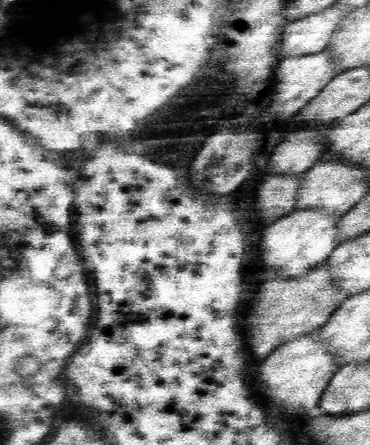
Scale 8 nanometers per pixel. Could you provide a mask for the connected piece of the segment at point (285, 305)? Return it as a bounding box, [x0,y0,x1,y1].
[246,264,348,357]

